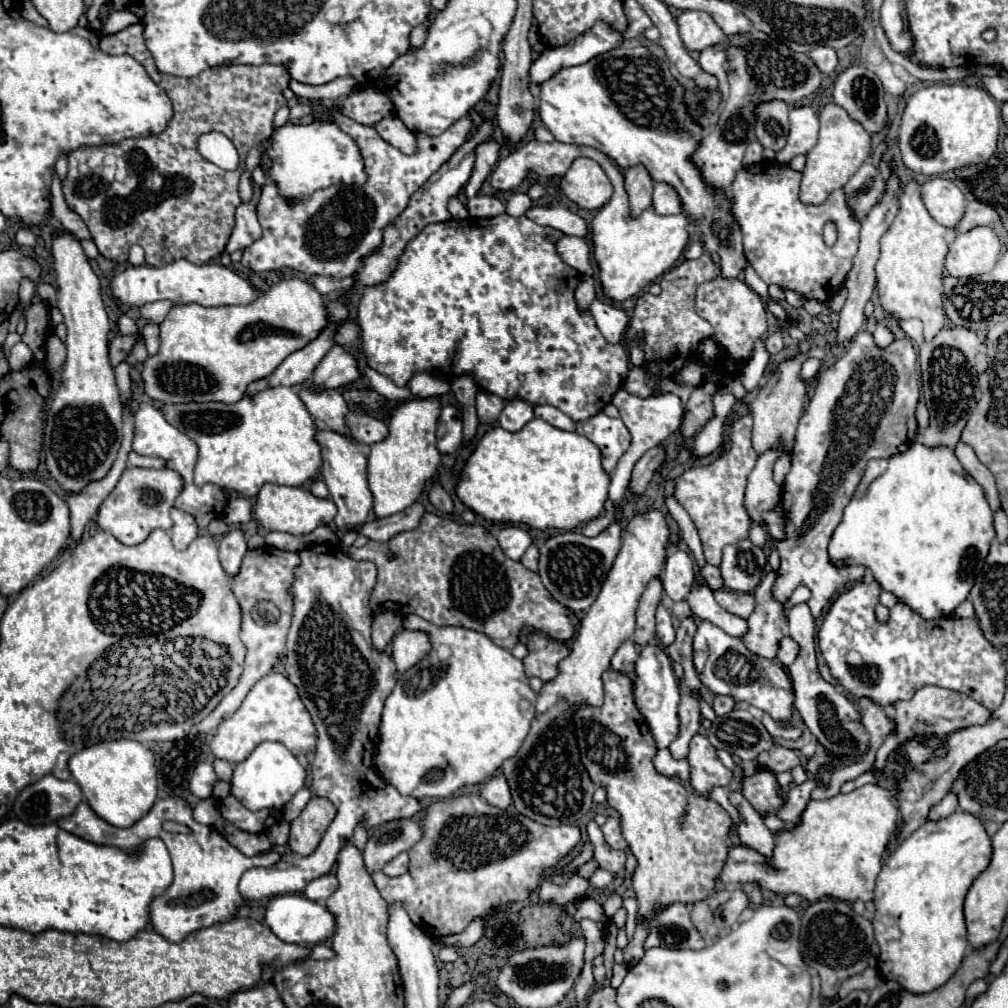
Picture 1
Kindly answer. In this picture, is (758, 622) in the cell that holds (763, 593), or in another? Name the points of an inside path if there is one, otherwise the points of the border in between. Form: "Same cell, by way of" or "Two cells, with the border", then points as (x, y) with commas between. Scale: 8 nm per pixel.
Same cell, by way of (760, 608)

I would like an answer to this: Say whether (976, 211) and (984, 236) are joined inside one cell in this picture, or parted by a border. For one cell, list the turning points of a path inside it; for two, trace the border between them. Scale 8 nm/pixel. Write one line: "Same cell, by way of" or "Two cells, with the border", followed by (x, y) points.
Two cells, with the border (954, 233), (967, 233), (967, 231), (971, 231), (971, 229), (974, 229), (975, 227), (992, 226)

